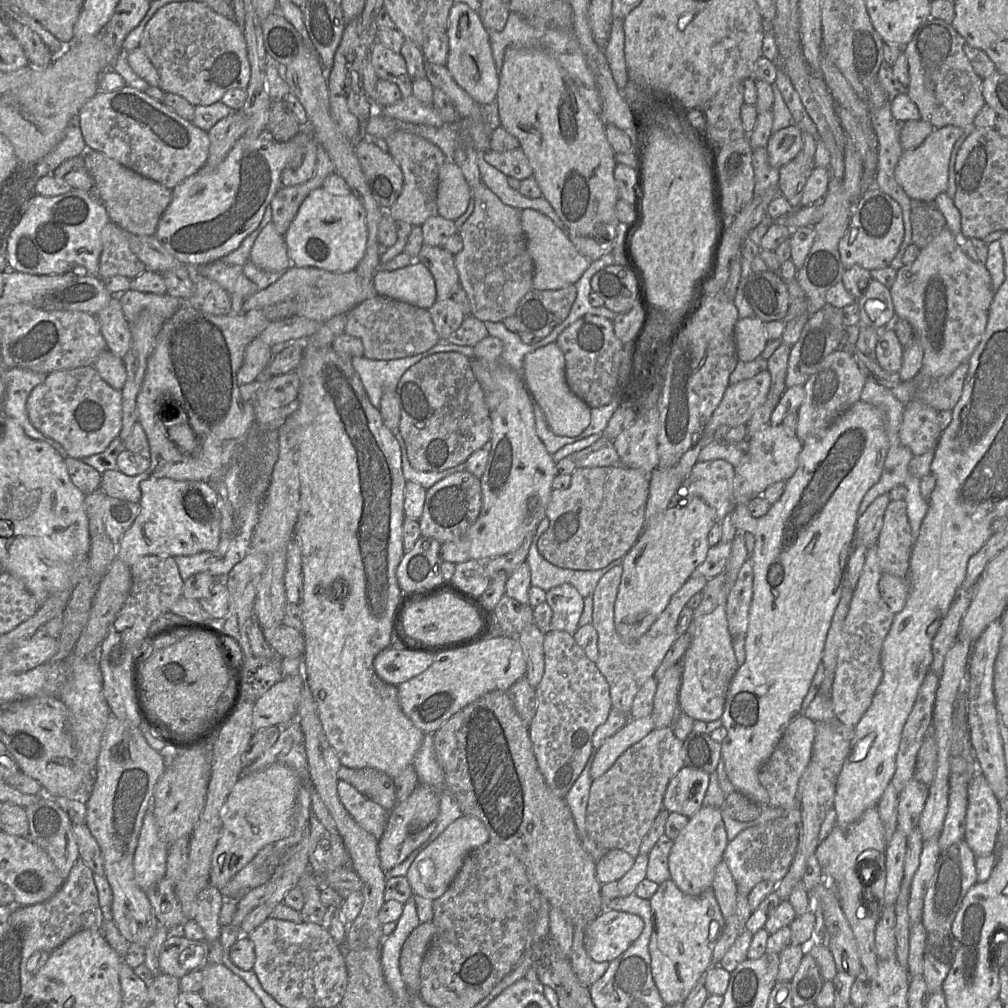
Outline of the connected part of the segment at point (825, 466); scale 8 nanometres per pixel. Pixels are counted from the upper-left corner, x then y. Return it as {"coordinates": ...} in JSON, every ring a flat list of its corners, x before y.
{"coordinates":[[860,400,841,414,823,433,810,435,802,442,802,450,798,457,797,469,793,476,785,481,785,489,782,496,777,502,771,505,767,514,762,517,753,517,748,509,747,503,737,503,731,513,731,519,737,532,749,532,755,537,754,550,750,556,754,580,749,624,745,639,746,659,744,664,739,666,731,680,726,696,725,709,721,716,722,726,727,730,727,735,721,742,721,757,724,761,726,774,734,788,759,805,769,804,768,792,759,781,759,770,773,753,788,724,798,715,803,715,801,714,802,702,809,690,818,664,822,661,828,630,841,597,843,572,846,568,855,538,859,505,866,492,879,480,888,449,889,441,884,428,882,411]]}

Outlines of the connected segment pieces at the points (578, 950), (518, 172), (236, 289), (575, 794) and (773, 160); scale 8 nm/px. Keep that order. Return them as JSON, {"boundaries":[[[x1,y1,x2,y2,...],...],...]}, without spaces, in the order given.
{"boundaries":[[[574,927,569,959,576,977,581,984,589,988,604,975,609,967,609,962,596,962,588,955,584,936,585,929,583,927]],[[520,147,504,152,488,150,483,154,483,158,507,177,524,180,532,176,532,168]],[[217,260,203,266,202,273,216,281,230,295,236,294,246,299,259,291,257,285,245,276,242,266]],[[593,747,586,766,565,797,566,803,574,818,580,841,582,841,584,835,589,835,586,828,586,812,590,797,590,789,593,783,590,771,598,749,599,748]],[[796,125,772,133,766,146,770,165,780,169,789,163,802,147,802,131]]]}

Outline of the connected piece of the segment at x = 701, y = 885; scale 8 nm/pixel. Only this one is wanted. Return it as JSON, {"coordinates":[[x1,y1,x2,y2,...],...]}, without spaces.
{"coordinates":[[702,806,695,815,689,818,685,828,673,841,669,854,671,879,684,894,700,896,705,891,713,889,715,869,723,860,728,842,720,808]]}

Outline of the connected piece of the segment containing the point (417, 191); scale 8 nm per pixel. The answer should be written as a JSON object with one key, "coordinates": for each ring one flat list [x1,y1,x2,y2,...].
{"coordinates":[[394,131,386,139,388,152,403,173,402,192,388,210,395,221,421,226,430,216,437,215,436,194,438,174,446,158,441,149,429,140,410,132]]}

